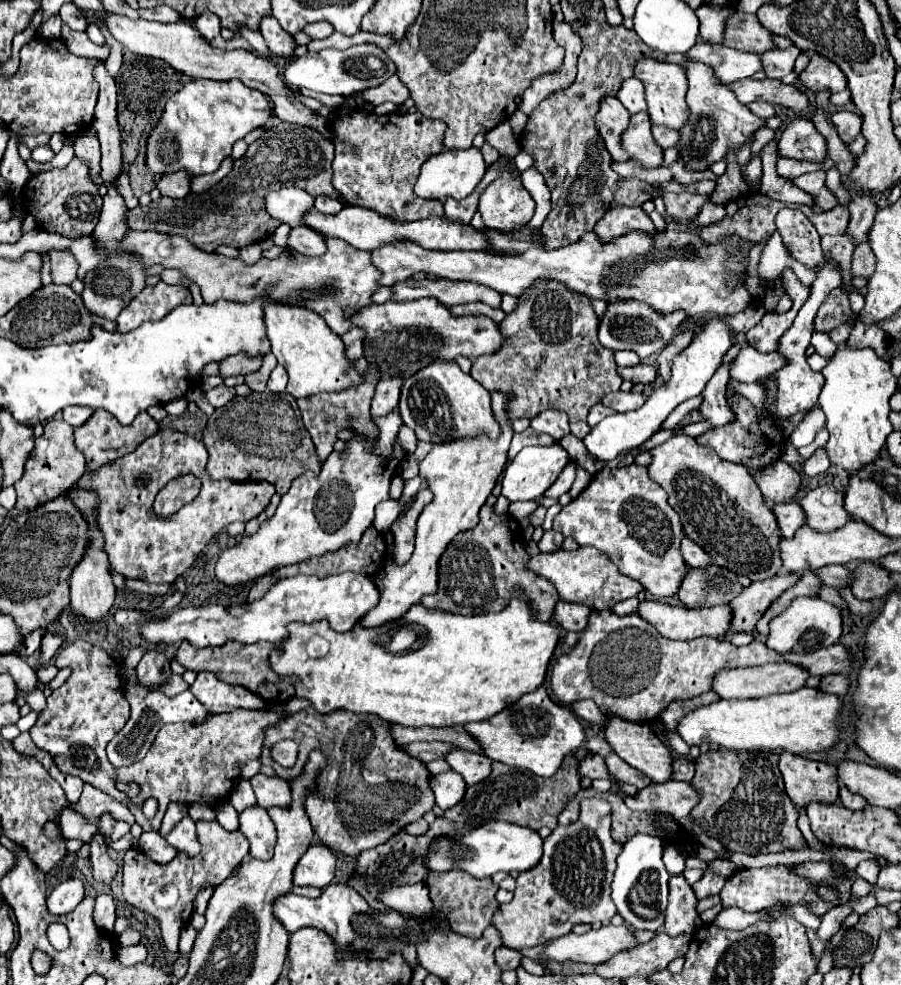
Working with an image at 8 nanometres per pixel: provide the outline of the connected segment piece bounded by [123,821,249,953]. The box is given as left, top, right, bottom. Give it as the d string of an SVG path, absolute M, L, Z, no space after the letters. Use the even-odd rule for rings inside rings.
M197 821L197 837L201 853L193 859L179 853L171 863L157 865L137 847L131 847L123 857L123 895L127 903L159 919L163 943L173 953L177 951L179 931L191 919L197 893L203 887L217 887L249 855L247 837L241 831L225 831L217 821Z

